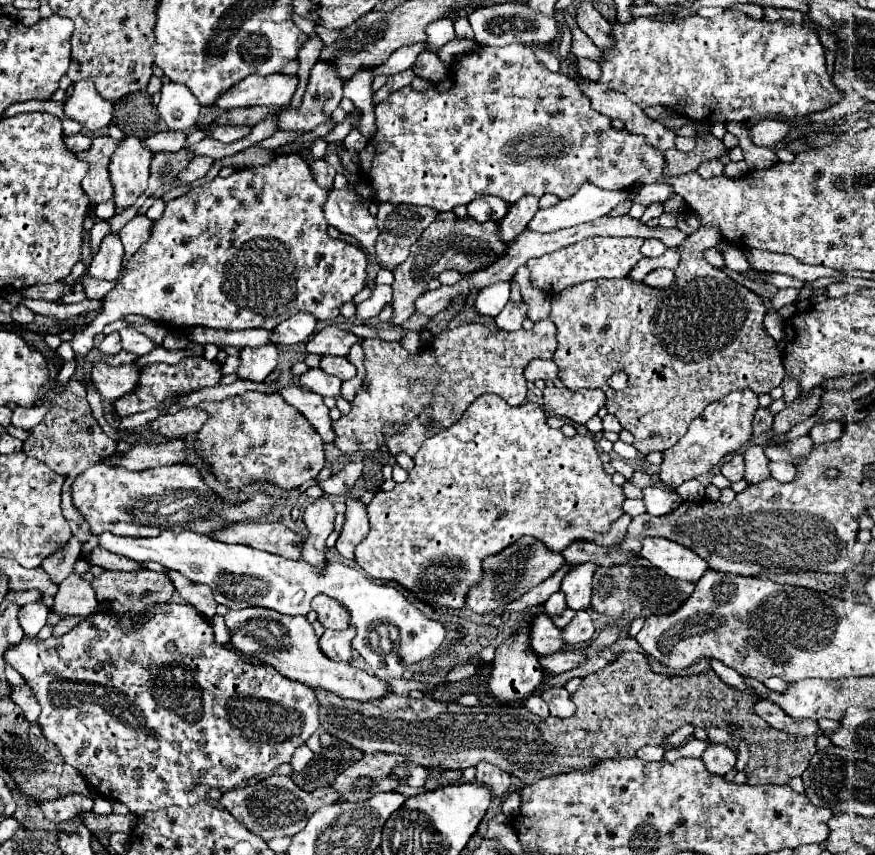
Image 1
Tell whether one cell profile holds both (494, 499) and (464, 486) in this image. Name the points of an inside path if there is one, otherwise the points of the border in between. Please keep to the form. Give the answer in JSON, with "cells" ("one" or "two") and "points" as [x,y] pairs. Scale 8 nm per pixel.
{"cells":"one","points":[[466,495]]}

